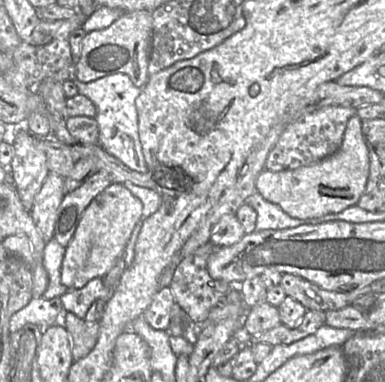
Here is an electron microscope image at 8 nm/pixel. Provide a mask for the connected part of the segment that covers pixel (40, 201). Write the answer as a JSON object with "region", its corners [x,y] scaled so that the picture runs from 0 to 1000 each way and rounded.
{"region":[[[130,450],[91,516],[78,552],[81,568],[119,636],[140,623],[148,552],[169,510],[166,466]]]}

